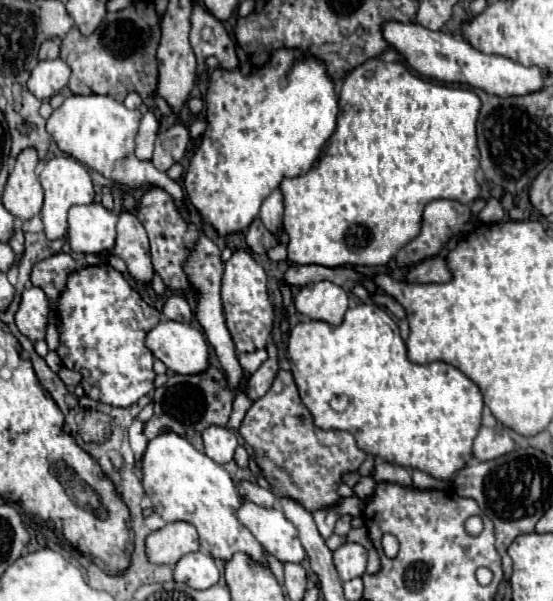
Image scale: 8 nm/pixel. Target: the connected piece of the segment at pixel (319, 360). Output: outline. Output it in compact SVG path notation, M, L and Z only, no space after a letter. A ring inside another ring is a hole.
M358 304L346 312L340 326L320 320L296 324L288 338L288 358L300 398L318 428L346 430L354 434L364 452L380 456L386 462L434 474L434 478L452 478L452 474L472 458L472 442L480 430L484 408L478 386L446 362L432 362L426 366L410 362L398 326L380 306ZM336 396L348 398L346 410L332 410L330 400Z

